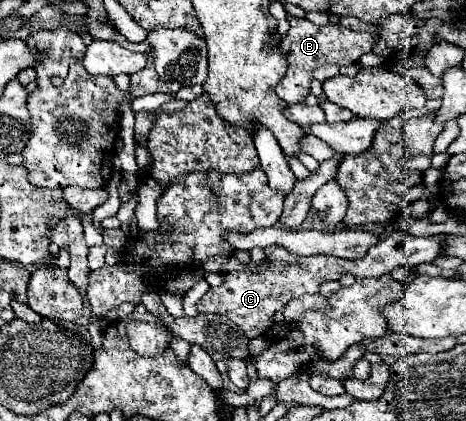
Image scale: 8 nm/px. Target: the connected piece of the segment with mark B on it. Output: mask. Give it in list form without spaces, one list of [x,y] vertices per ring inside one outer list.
[[[289,17],[289,23],[291,23],[291,29],[281,39],[281,55],[287,59],[289,67],[287,67],[285,77],[275,87],[275,93],[287,103],[305,101],[305,97],[311,93],[313,71],[317,67],[325,63],[339,63],[339,65],[355,63],[363,53],[373,51],[377,43],[377,34],[353,31],[345,25],[333,25],[333,23],[315,25],[307,19],[297,19],[297,17]]]

